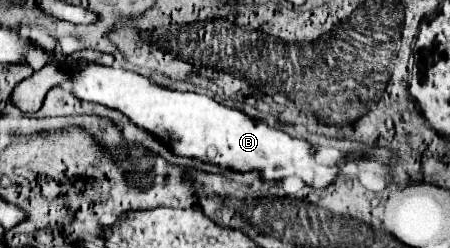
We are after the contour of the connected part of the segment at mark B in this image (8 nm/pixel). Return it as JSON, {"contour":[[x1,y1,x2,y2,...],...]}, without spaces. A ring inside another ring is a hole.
{"contour":[[65,62,65,66,69,66,71,72,77,72,73,76,73,92,77,98,121,110,137,126,157,134,167,146,175,150,175,154,223,164,233,170,259,170,265,180,299,176,305,184,313,188,323,188,333,182,339,170,337,166,319,166,313,158,309,142,291,138,281,130,269,128,265,122,257,122,245,116,241,110,223,106,209,96,161,88,149,78,121,68,105,68,97,64,75,66,73,62]]}

